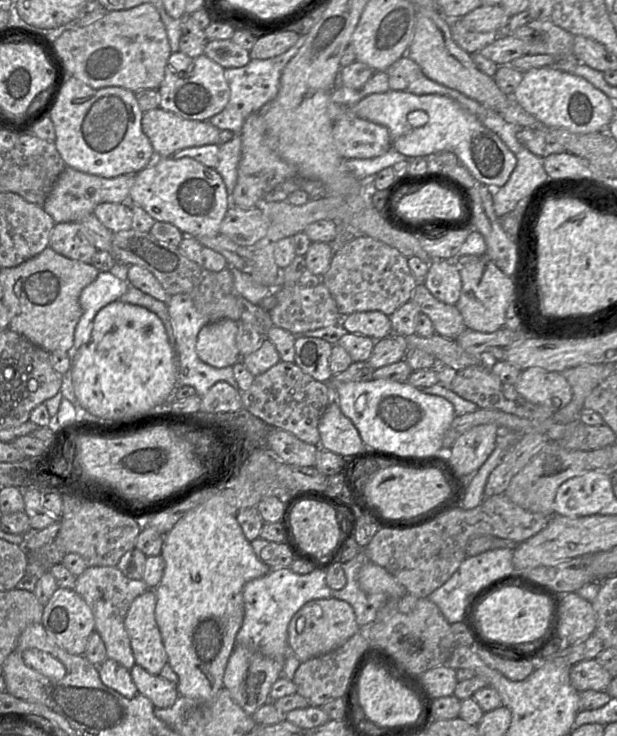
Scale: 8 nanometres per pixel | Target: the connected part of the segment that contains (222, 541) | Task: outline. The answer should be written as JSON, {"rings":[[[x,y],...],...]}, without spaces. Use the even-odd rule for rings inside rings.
{"rings":[[[214,495],[206,502],[191,509],[174,527],[164,536],[161,555],[165,561],[162,579],[154,589],[156,594],[155,619],[161,633],[163,644],[167,652],[168,664],[178,675],[177,690],[179,696],[193,698],[198,701],[213,702],[218,692],[224,687],[223,678],[228,660],[236,646],[236,637],[244,619],[244,586],[251,580],[262,577],[271,571],[271,568],[262,562],[255,554],[251,542],[245,537],[241,526],[236,519],[237,511],[227,504],[222,495]]]}

